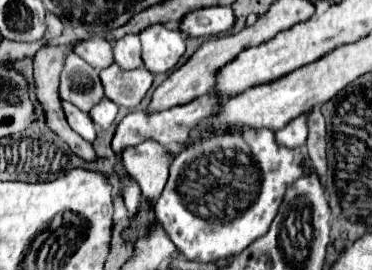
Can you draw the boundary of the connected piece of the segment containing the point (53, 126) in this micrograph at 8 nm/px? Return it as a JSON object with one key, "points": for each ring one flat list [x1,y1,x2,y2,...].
{"points":[[68,43,68,45,60,45,60,47,42,47,36,55,34,55,34,95,36,95,36,101,40,103,42,111,44,111,44,119,46,119,46,125,50,131,54,131,62,141,68,143,68,147,78,155,82,157,84,161,92,161,96,157,92,145,88,141,84,141,80,135,76,135,70,125,66,123,66,117,62,115,62,107,60,107,60,97,58,97,58,71,62,71,62,59,64,59,64,53,72,49,74,43]]}

